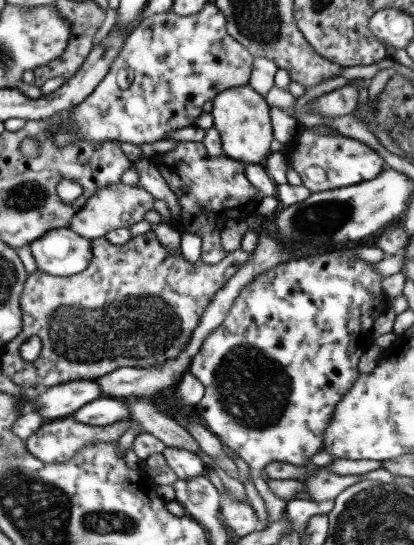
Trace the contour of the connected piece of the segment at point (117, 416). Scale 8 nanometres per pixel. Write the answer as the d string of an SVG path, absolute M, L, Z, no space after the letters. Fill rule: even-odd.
M103 396L90 404L84 404L84 407L72 414L72 417L82 424L105 427L128 419L129 411L124 398Z

